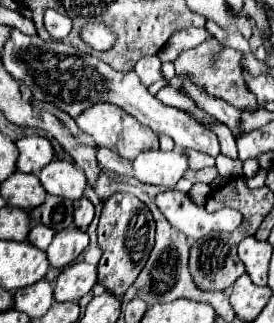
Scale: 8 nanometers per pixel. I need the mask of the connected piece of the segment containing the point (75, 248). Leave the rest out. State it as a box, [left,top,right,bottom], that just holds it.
[46,227,88,269]

